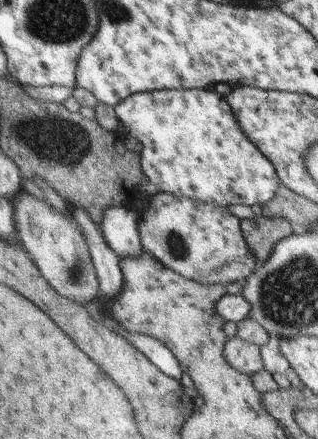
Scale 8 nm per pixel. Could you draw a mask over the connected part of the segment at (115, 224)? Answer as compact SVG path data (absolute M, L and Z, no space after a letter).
M126 206L106 207L104 217L98 224L102 231L104 241L110 245L110 249L116 253L119 259L140 255L142 245L138 233L137 213Z

